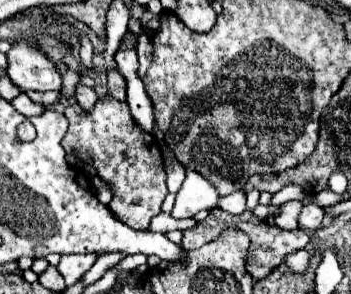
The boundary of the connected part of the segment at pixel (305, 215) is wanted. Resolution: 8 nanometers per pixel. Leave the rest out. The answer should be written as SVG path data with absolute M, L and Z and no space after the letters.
M305 205L299 213L298 223L299 227L302 229L307 229L307 231L315 231L321 227L321 221L325 217L325 211L315 207L315 205Z

